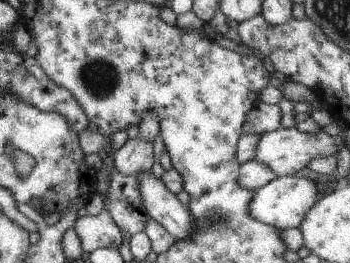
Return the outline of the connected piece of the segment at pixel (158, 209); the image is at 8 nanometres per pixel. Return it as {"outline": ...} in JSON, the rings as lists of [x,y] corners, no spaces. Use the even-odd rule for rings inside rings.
{"outline":[[[150,171],[137,174],[139,201],[148,218],[163,226],[174,240],[185,239],[191,233],[192,217],[187,208]]]}

